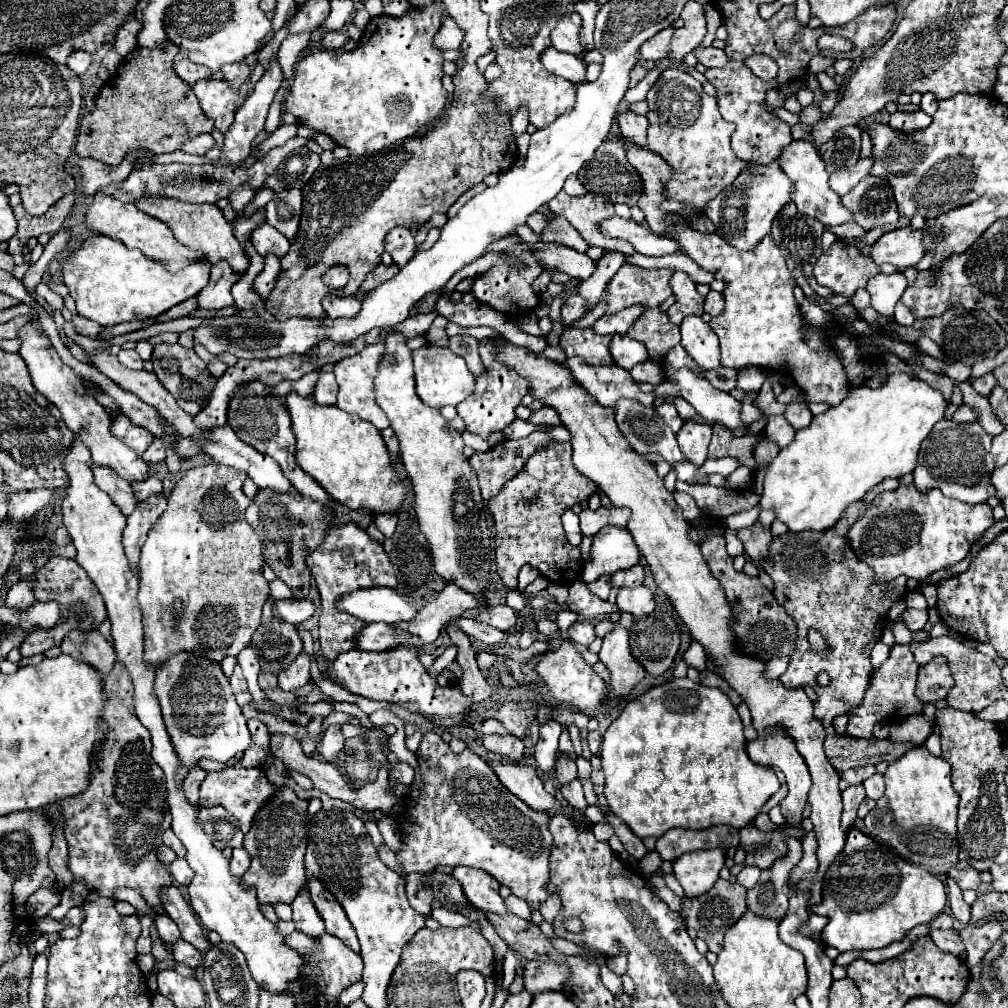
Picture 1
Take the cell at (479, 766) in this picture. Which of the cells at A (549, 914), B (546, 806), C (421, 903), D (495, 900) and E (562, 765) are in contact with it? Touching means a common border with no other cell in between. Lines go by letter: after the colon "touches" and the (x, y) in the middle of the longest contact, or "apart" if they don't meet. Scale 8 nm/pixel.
A: touches (544, 901)
B: touches (513, 793)
C: touches (421, 873)
D: touches (480, 870)
E: apart

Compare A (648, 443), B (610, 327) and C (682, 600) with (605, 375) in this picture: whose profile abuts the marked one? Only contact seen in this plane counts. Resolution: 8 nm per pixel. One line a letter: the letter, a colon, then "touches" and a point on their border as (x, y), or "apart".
A: touches (633, 399)
B: apart
C: touches (584, 389)

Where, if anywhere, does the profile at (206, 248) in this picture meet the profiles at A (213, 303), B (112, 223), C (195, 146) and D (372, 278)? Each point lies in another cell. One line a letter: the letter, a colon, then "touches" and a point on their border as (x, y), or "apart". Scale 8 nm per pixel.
A: touches (228, 264)
B: touches (171, 230)
C: apart
D: apart

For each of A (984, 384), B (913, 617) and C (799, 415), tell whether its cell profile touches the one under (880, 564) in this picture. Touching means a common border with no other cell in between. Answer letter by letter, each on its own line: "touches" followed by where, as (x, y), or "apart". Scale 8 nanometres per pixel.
A: apart
B: apart
C: apart

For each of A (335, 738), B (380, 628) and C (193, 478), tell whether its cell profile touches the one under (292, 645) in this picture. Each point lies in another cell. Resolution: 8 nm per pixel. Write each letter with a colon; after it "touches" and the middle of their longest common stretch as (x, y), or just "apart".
A: apart
B: apart
C: touches (253, 634)

